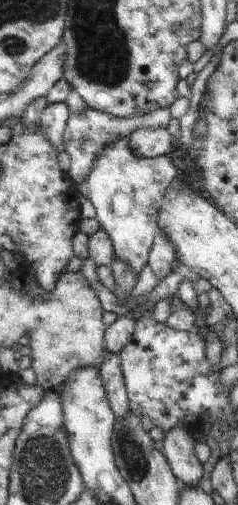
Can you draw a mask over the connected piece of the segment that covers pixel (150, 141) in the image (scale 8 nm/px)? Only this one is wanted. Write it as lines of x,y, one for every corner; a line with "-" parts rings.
167,128
136,129
129,136
133,153
148,158
156,158
170,154
173,150
173,138

